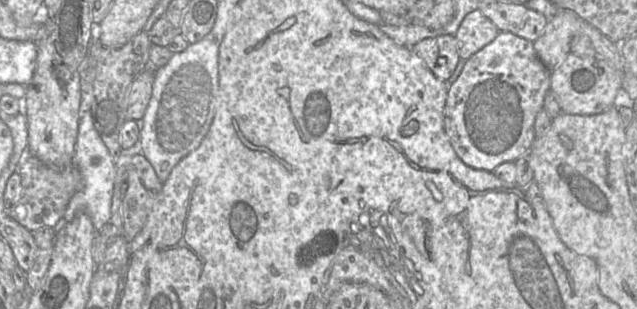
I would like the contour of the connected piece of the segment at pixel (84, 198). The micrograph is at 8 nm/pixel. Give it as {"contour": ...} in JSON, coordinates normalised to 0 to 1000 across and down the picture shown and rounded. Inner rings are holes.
{"contour":[[[127,327],[126,343],[124,411],[115,531],[127,560],[130,612],[121,621],[108,650],[99,718],[111,715],[121,686],[132,686],[141,702],[148,738],[155,751],[173,712],[182,540],[181,518],[173,502],[148,411],[141,356],[137,356],[137,337],[132,327]]]}

